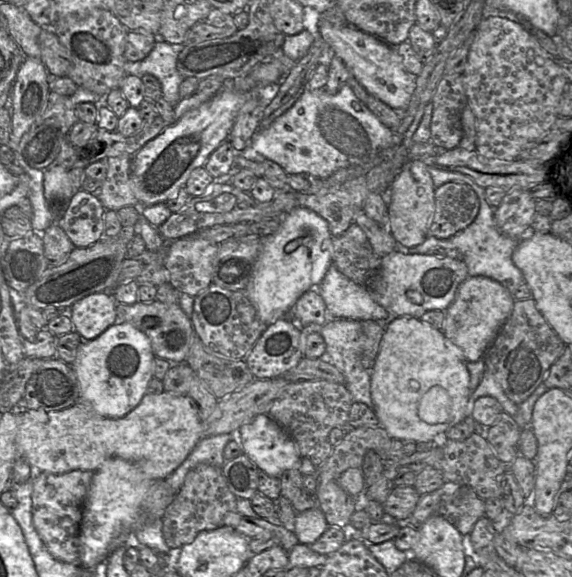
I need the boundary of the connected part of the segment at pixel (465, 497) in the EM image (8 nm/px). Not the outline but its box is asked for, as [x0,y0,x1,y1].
[398,482,485,537]

